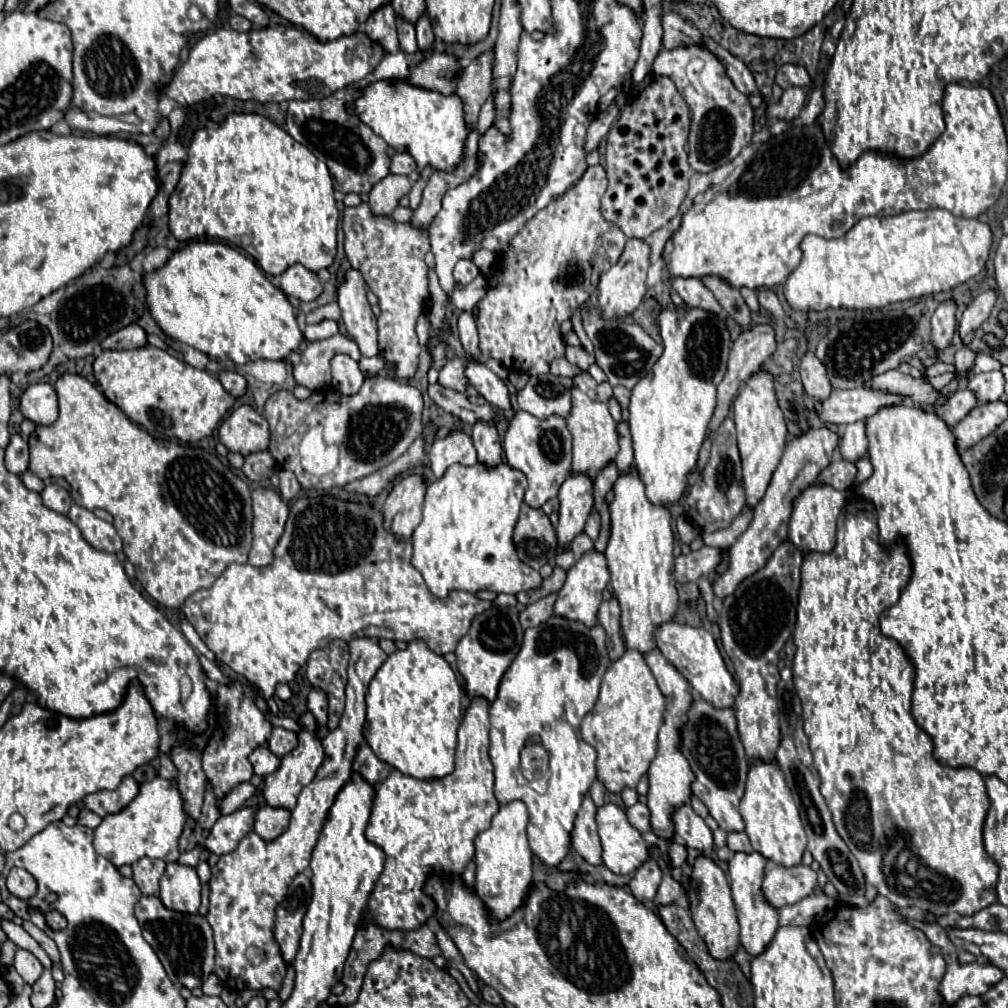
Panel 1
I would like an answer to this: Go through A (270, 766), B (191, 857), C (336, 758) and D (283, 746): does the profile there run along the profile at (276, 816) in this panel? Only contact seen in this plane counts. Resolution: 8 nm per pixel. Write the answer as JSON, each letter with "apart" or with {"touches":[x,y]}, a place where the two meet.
{"A":"apart","B":"apart","C":{"touches":[277,835]},"D":"apart"}

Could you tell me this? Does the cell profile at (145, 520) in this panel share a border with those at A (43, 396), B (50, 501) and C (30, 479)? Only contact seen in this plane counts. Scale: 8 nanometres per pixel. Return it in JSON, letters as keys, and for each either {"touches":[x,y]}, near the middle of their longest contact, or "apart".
{"A":{"touches":[58,407]},"B":{"touches":[69,494]},"C":{"touches":[37,475]}}

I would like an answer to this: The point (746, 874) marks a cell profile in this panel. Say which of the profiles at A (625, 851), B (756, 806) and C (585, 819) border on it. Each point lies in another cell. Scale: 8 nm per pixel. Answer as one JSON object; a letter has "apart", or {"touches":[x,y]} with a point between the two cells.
{"A":"apart","B":{"touches":[762,855]},"C":"apart"}

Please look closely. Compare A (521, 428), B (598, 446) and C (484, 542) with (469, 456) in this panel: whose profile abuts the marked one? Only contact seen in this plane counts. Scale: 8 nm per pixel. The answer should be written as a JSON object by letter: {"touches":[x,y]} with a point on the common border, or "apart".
{"A":"apart","B":"apart","C":{"touches":[456,463]}}

